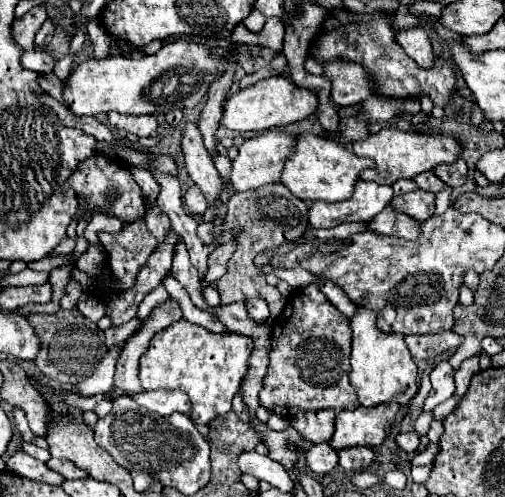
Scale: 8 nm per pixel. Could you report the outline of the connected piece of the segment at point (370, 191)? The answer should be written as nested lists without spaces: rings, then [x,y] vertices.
[[[377,182],[355,184],[353,196],[341,202],[313,202],[309,208],[309,222],[313,228],[335,228],[341,222],[371,222],[393,198],[391,186]]]

